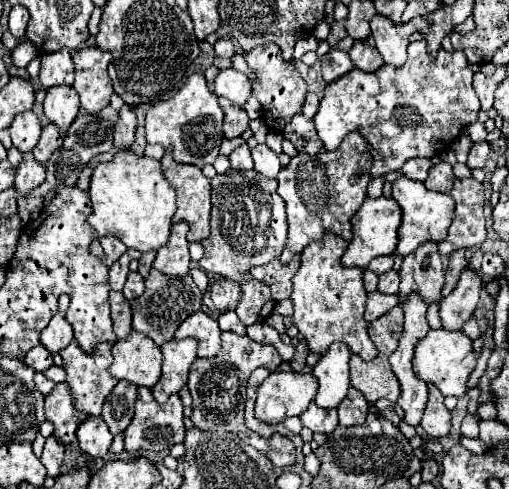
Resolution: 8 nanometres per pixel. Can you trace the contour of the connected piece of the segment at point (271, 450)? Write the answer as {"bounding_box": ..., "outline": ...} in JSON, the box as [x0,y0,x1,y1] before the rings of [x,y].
{"bounding_box":[188,331,296,467],"outline":[[[232,331],[222,333],[222,349],[214,359],[194,359],[190,377],[188,377],[188,389],[192,393],[192,423],[198,429],[206,431],[232,431],[236,433],[244,443],[258,449],[262,455],[266,455],[276,467],[288,467],[296,461],[294,443],[276,433],[268,439],[260,437],[258,433],[250,431],[244,423],[244,403],[246,403],[246,381],[250,373],[256,367],[268,367],[270,371],[276,371],[276,367],[282,363],[278,351],[270,345],[260,345],[252,341],[248,335],[240,337]]]}

